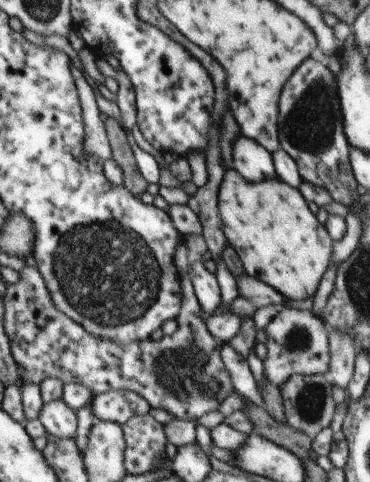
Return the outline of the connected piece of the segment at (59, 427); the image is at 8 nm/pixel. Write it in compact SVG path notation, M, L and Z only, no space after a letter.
M64 399L43 403L38 418L44 425L47 435L65 439L74 436L78 430L76 411L67 405Z

